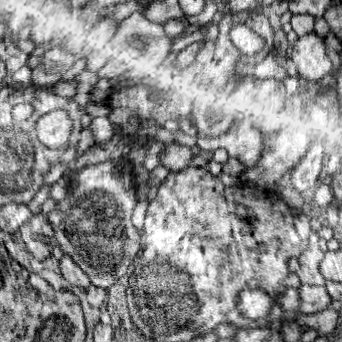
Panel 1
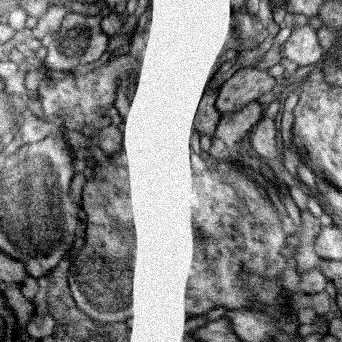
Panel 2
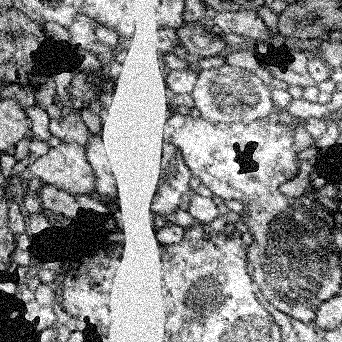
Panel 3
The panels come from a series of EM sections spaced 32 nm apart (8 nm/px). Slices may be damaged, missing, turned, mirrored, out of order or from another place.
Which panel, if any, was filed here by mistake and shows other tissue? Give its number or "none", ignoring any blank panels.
none

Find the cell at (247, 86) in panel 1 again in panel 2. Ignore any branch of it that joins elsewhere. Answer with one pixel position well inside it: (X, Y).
(241, 89)

